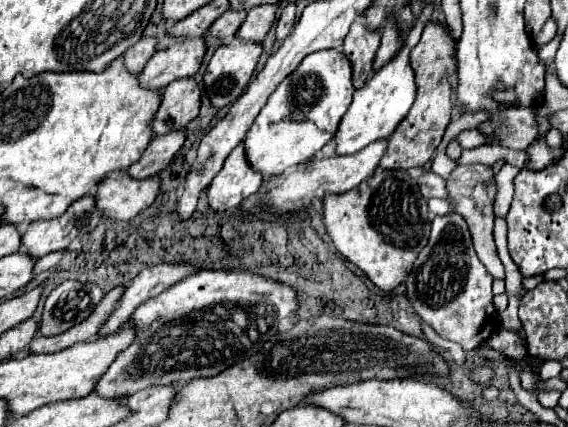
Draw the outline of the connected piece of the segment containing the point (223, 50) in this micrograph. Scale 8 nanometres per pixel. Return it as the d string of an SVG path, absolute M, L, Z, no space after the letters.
M232 38L232 42L228 44L222 44L208 68L206 68L206 74L204 74L204 86L208 90L208 96L210 96L210 102L216 106L216 108L224 108L232 102L238 100L238 96L244 92L244 88L248 86L250 78L252 78L252 72L258 64L258 58L262 54L262 44L260 42L252 42L252 40L242 40L242 38Z

